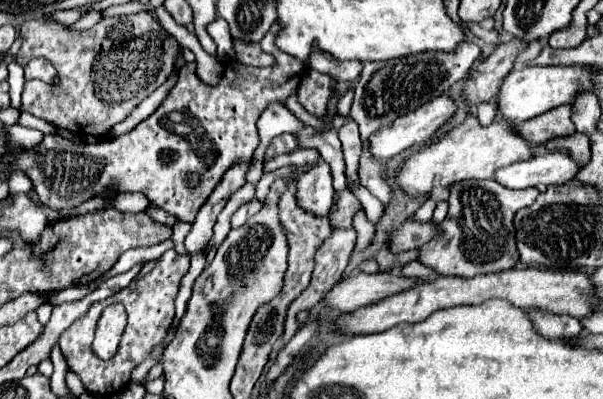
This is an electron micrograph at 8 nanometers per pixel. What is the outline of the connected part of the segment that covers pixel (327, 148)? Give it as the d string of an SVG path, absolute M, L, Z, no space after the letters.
M336 116L334 118L334 128L328 132L318 132L312 126L304 126L302 130L296 132L298 148L314 148L320 152L320 158L330 164L332 170L332 184L336 192L346 188L346 176L344 176L344 158L340 150L340 140L336 130L348 120L348 116Z

